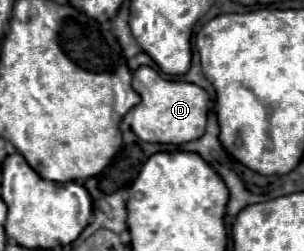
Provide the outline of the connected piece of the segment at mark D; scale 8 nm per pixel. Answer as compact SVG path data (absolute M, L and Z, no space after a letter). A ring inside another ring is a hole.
M139 66L135 70L133 90L141 96L141 102L131 110L129 126L141 140L157 144L185 144L203 136L209 102L209 96L203 88L189 82L165 80L157 70Z

